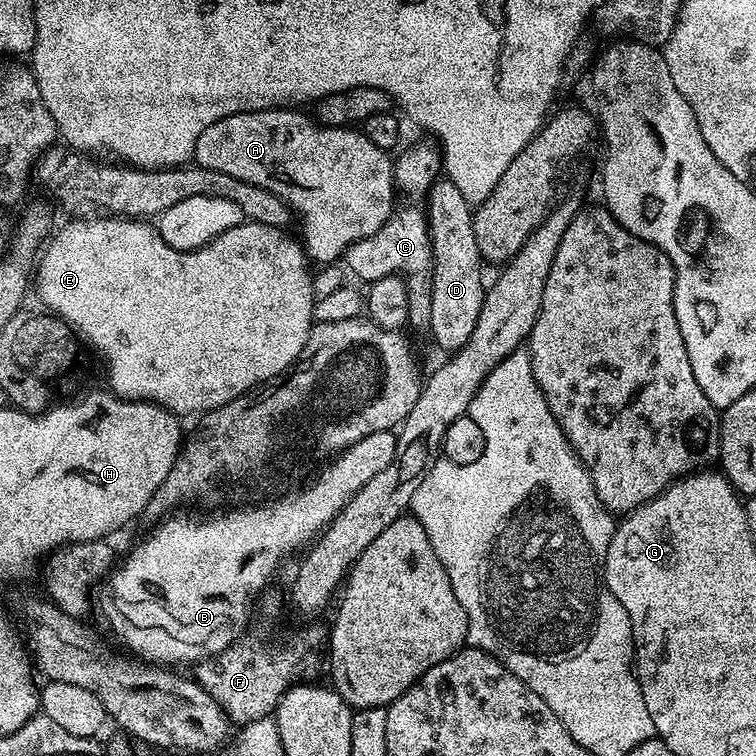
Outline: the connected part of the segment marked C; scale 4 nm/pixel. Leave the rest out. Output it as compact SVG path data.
M424 142L409 152L397 155L393 163L393 178L398 201L393 205L391 217L374 234L348 246L342 257L345 269L360 278L364 284L393 275L405 276L408 285L407 300L412 299L412 296L428 300L429 315L433 301L433 250L432 240L429 238L427 211L424 207L427 194L441 170L442 154L433 143L430 145Z

